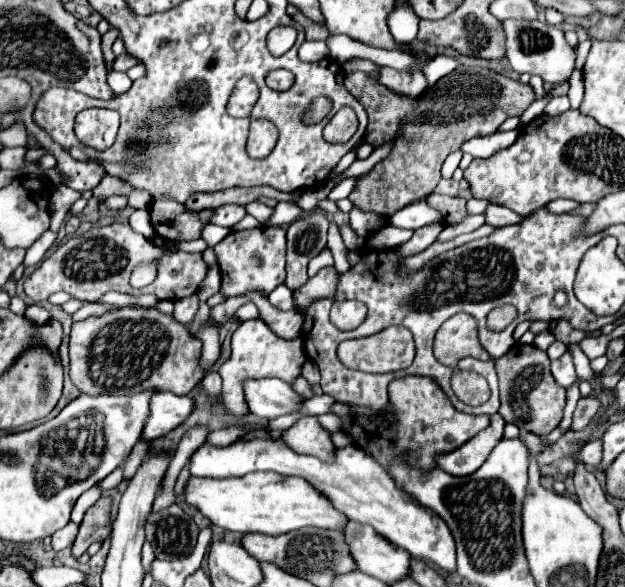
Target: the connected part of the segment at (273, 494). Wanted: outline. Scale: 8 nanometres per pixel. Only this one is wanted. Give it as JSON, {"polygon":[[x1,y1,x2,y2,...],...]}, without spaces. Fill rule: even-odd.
{"polygon":[[248,473,242,477,194,477,190,475,184,485,184,499,190,507,198,509,210,525,216,525,224,531,238,533,264,533,264,535,282,535,302,527,322,527,322,529,342,529,344,521,348,521,340,511,332,509,332,503,320,493,314,493,312,487,300,477,280,477,276,473]]}

